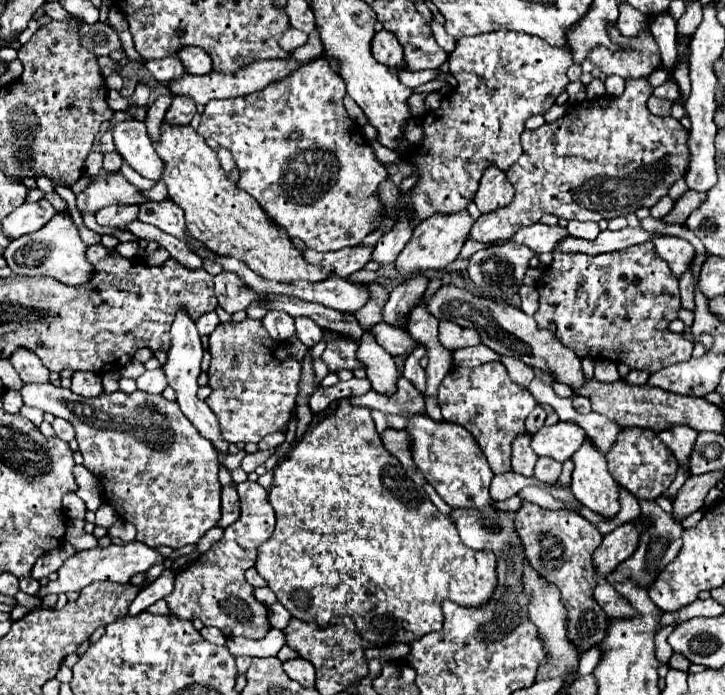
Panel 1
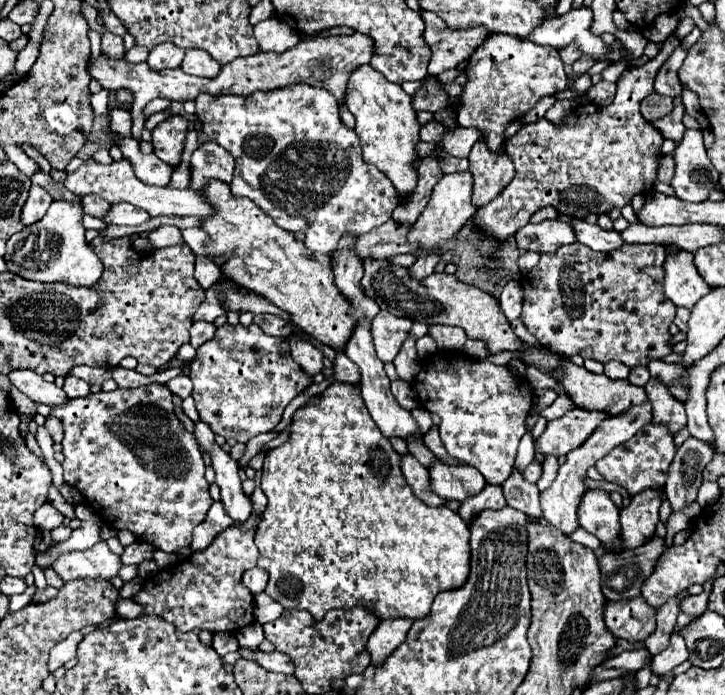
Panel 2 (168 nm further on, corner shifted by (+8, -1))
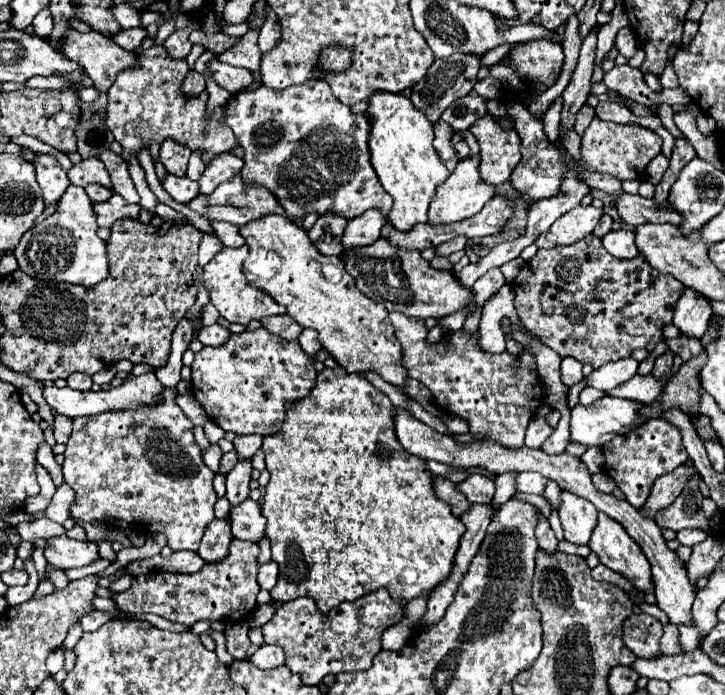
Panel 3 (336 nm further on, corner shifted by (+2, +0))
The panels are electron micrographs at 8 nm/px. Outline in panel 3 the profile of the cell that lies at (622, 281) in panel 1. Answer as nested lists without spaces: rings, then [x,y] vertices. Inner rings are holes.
[[[587,235],[585,239],[579,239],[567,247],[539,249],[537,255],[527,261],[519,275],[513,279],[511,289],[515,293],[517,315],[531,333],[535,333],[561,357],[573,357],[583,365],[589,363],[593,369],[599,369],[609,361],[629,357],[633,349],[641,349],[649,341],[659,343],[663,339],[663,325],[671,323],[673,307],[677,305],[685,285],[677,283],[677,279],[671,275],[653,269],[643,255],[629,261],[609,255],[599,237]]]

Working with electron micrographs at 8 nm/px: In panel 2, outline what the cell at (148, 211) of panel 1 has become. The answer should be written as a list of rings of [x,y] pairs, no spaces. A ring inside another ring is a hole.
[[[121,202],[113,204],[109,214],[103,218],[107,224],[121,224],[121,226],[141,226],[151,220],[149,212],[143,212],[141,208],[135,208],[133,204]]]

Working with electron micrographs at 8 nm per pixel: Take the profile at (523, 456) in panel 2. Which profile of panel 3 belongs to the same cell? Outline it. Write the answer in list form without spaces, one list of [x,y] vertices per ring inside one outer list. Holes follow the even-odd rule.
[[[501,473],[501,475],[497,475],[497,479],[495,479],[495,489],[497,491],[495,491],[495,497],[491,501],[495,511],[497,511],[497,507],[501,507],[501,503],[509,501],[515,495],[515,477],[517,477],[517,473]]]

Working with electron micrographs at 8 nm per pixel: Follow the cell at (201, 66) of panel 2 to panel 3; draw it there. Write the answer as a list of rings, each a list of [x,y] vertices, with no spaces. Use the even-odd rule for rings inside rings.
[[[217,59],[209,61],[207,67],[211,69],[213,79],[215,79],[223,89],[227,89],[231,95],[247,89],[247,87],[253,83],[253,75],[251,75],[251,71],[247,71],[247,69],[233,67],[233,65],[221,63],[221,61],[217,61]]]

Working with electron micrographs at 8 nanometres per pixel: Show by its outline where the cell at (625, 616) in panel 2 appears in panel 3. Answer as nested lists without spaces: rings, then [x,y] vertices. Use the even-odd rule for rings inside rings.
[[[645,613],[631,615],[623,623],[623,641],[641,659],[655,659],[657,655],[661,655],[659,651],[661,635],[663,635],[661,623]]]

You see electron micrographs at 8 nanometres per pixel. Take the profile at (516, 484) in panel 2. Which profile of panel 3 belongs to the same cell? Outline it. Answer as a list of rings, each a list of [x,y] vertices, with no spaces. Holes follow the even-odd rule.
[[[545,517],[539,519],[539,525],[535,529],[535,537],[537,537],[537,543],[539,543],[539,549],[545,551],[545,553],[553,553],[557,551],[557,539],[549,527],[549,521]]]

